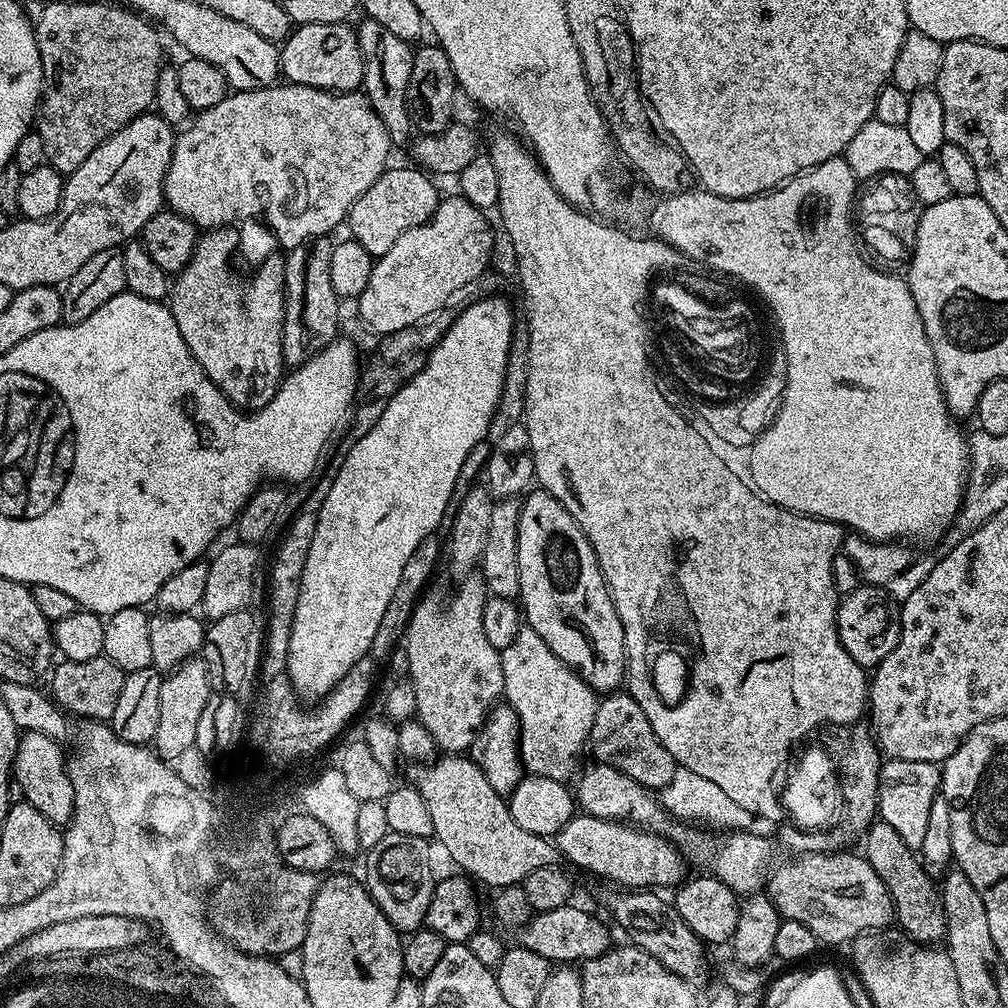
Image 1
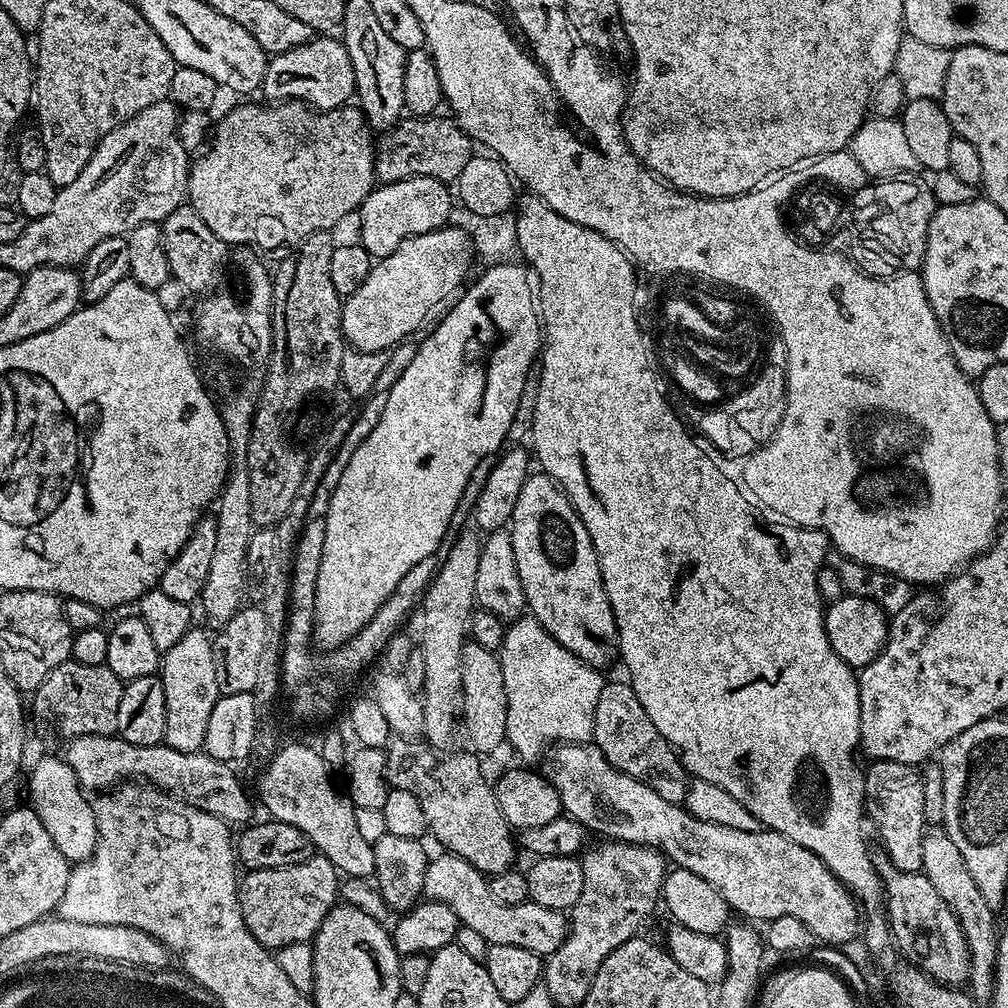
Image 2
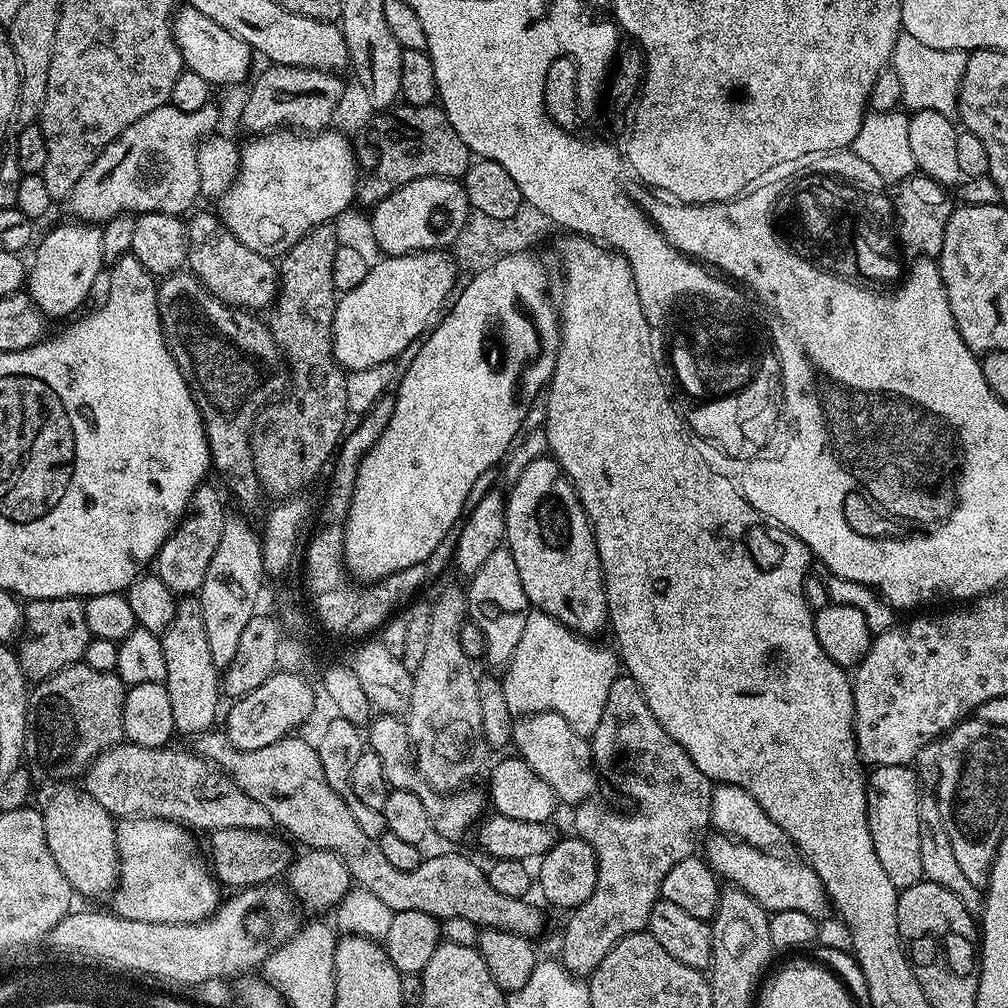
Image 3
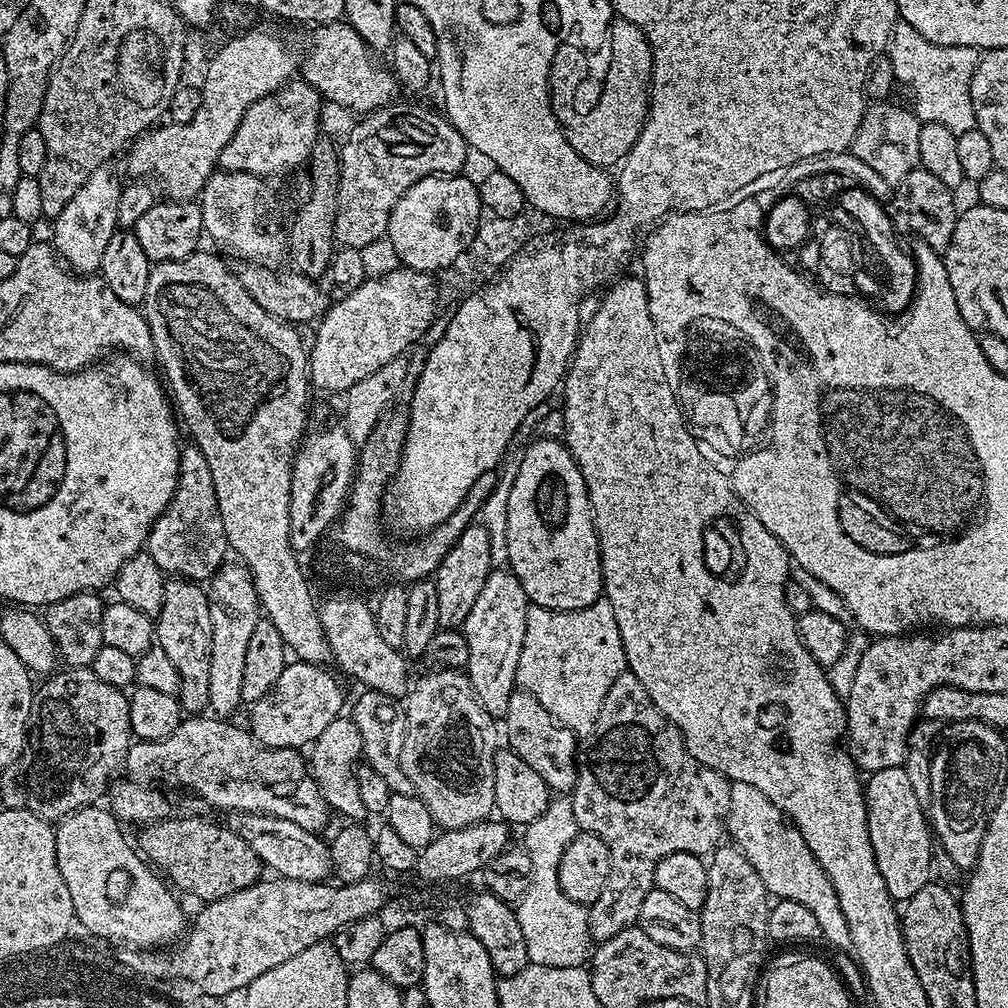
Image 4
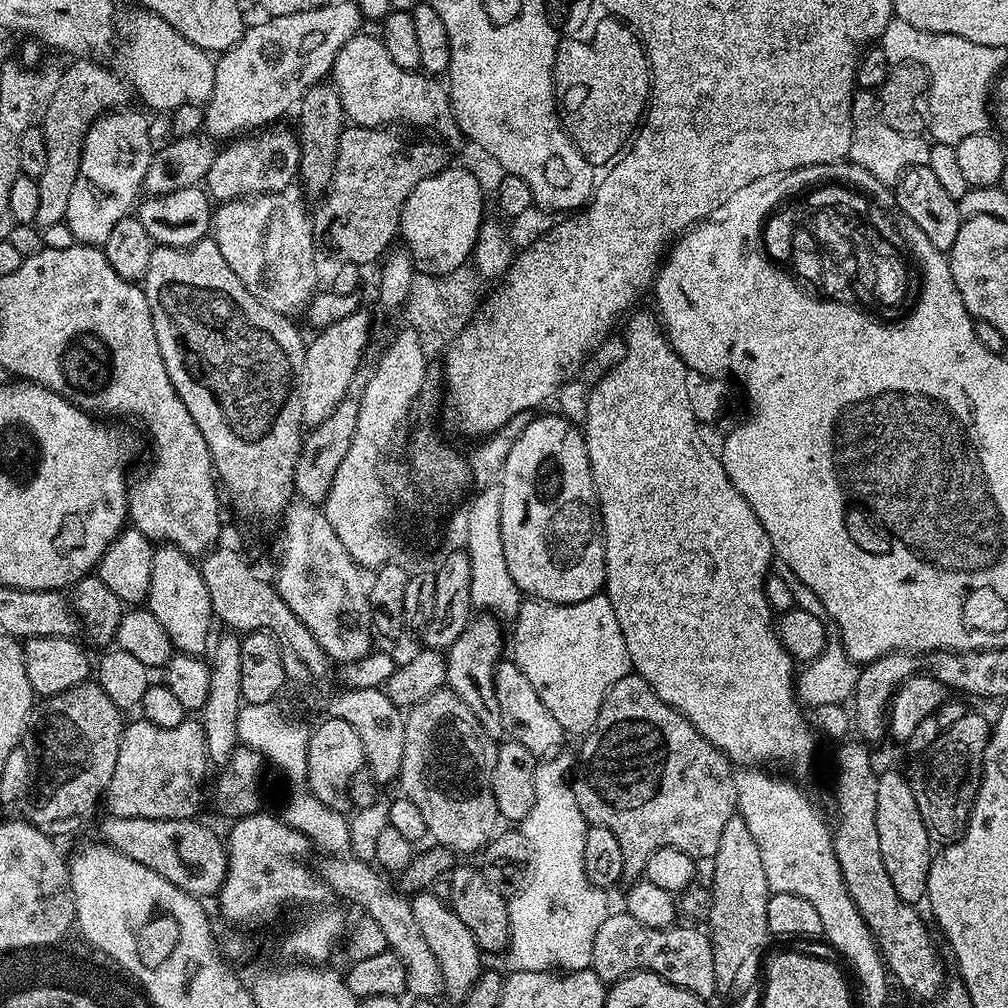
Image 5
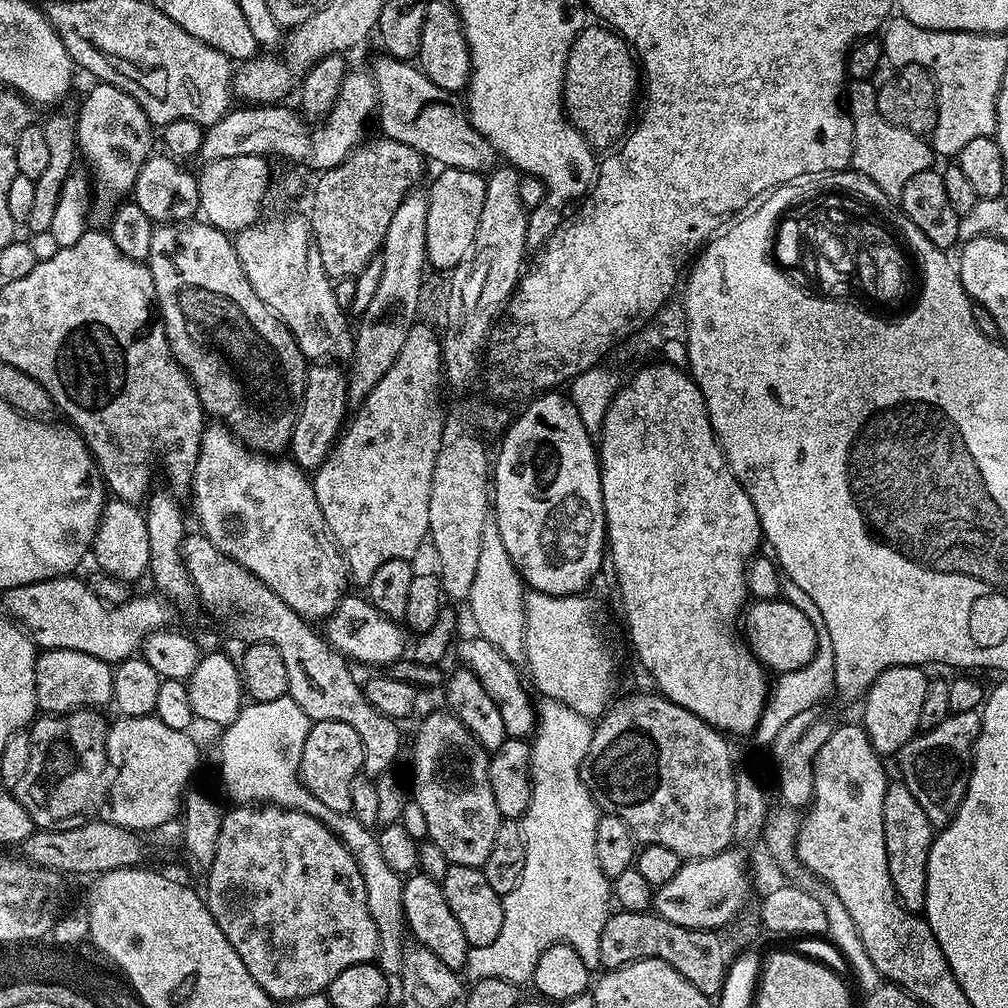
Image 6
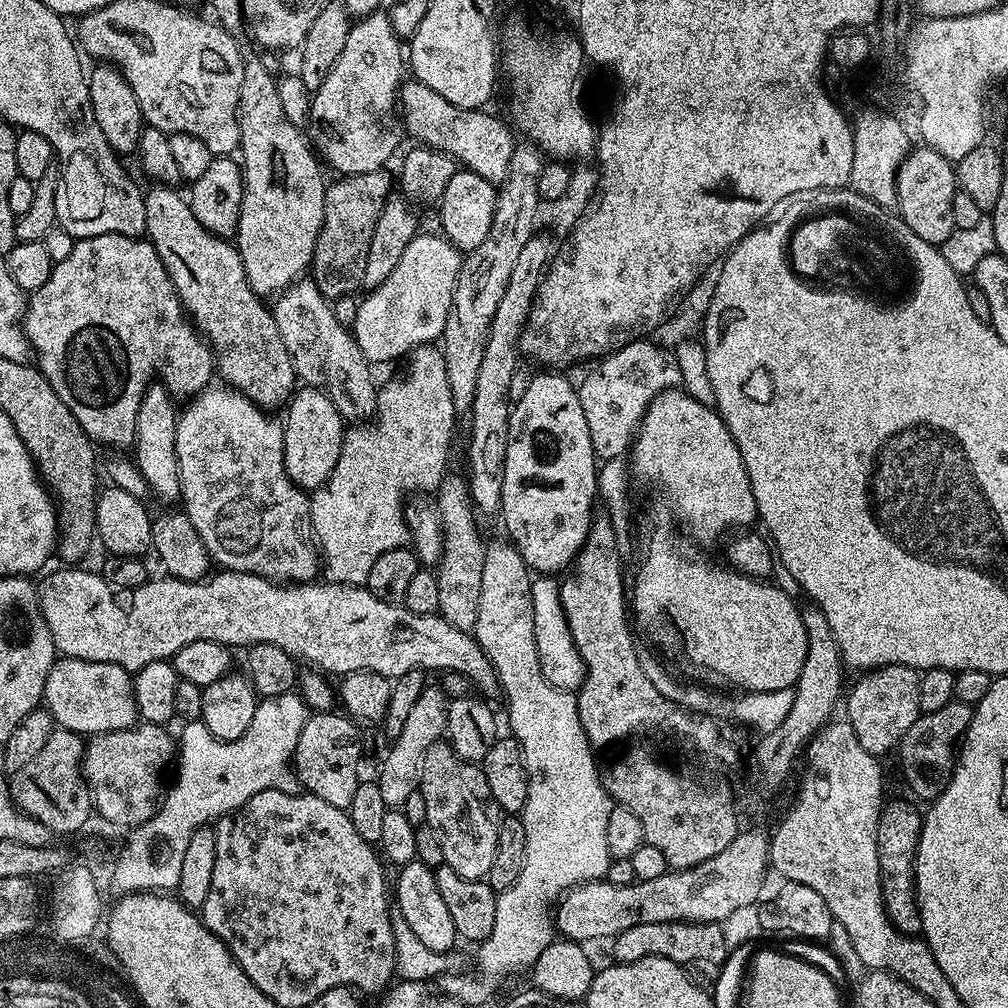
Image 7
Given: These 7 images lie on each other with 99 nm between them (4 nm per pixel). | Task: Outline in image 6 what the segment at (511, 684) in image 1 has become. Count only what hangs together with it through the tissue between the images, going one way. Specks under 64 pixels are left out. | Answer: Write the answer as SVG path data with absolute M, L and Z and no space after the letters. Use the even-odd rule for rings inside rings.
M534 591L525 595L524 664L526 672L528 668L531 687L537 693L540 691L539 695L543 699L557 700L570 706L570 710L578 714L599 718L604 715L613 699L616 664L612 661L612 652L608 649L603 634L600 633L596 612L586 597L584 594L551 596Z

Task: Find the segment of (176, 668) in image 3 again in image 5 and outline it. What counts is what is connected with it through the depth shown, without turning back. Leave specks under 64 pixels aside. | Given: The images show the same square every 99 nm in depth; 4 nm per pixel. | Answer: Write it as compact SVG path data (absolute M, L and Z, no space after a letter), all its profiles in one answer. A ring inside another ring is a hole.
M161 543L153 551L146 607L155 614L158 622L162 622L162 630L166 630L177 653L203 657L209 651L208 635L212 632L212 624L214 625L210 590L206 590L206 582L197 561L173 544Z

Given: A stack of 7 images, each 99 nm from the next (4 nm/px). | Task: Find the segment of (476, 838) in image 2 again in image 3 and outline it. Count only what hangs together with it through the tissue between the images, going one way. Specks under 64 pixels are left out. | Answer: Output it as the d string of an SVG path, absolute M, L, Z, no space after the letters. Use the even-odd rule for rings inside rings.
M373 715L366 728L366 744L374 754L378 754L378 762L382 762L382 774L386 774L389 786L418 794L422 806L426 806L426 818L430 818L430 826L435 835L440 835L444 840L460 840L467 834L468 827L472 823L473 827L485 815L486 796L483 791L461 790L445 794L436 792L422 779L410 759L408 725L400 716Z

